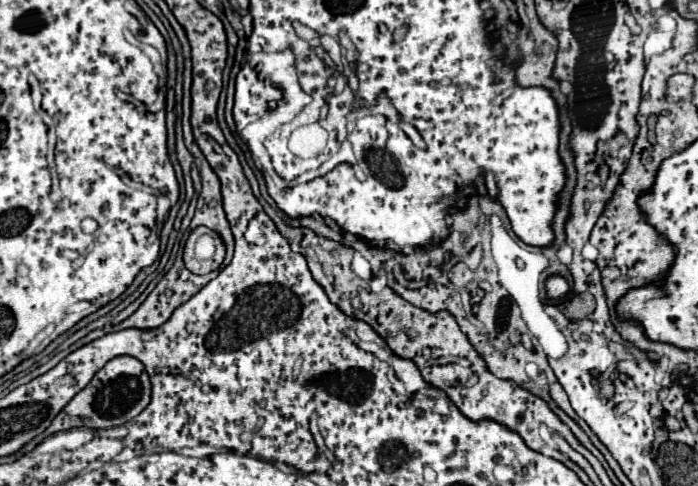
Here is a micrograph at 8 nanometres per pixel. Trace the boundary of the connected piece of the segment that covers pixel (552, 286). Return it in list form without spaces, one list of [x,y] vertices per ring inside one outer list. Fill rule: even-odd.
[[[550,277],[546,281],[546,289],[548,289],[548,297],[552,299],[562,299],[570,293],[570,285],[562,277]]]

